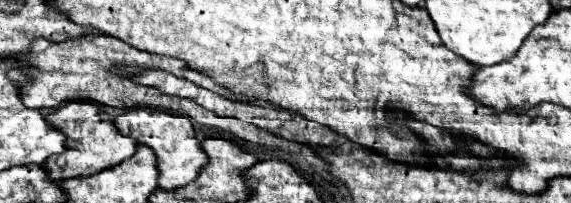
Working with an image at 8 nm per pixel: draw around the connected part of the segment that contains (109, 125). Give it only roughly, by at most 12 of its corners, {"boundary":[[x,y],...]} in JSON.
{"boundary":[[91,101],[47,113],[67,135],[49,157],[53,179],[127,161],[137,141]]}

